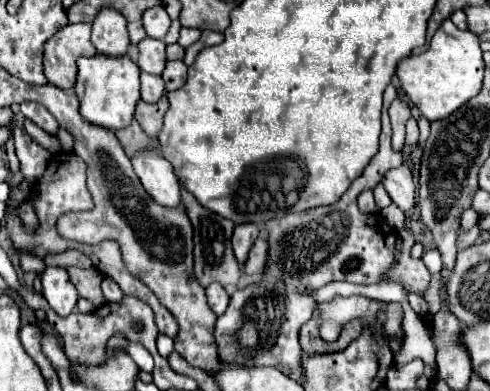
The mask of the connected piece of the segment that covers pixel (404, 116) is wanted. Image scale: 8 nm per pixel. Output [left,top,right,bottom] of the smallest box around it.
[390,96,410,150]

